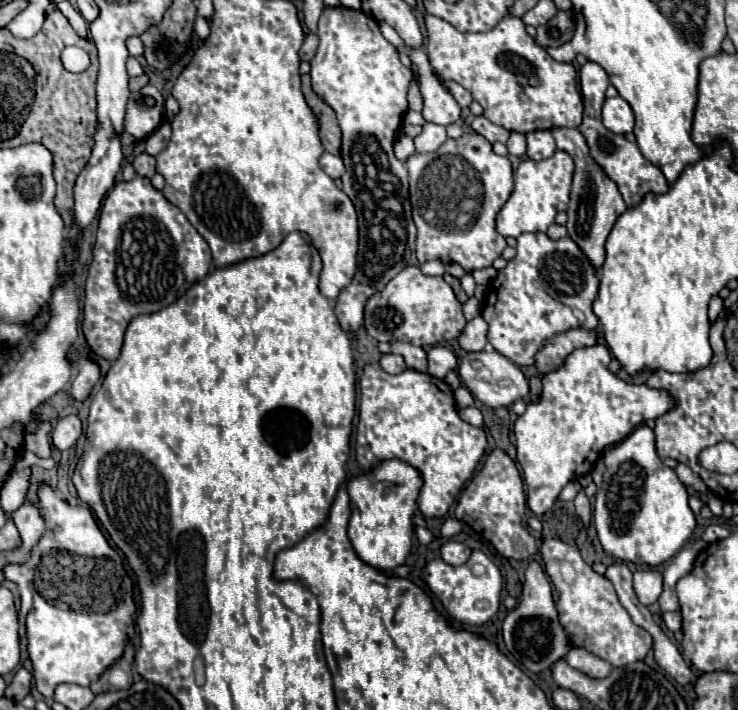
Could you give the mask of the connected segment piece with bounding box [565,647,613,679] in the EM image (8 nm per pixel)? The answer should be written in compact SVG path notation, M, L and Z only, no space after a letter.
M573 647L573 649L567 653L565 661L567 661L573 669L577 669L577 671L589 675L589 677L595 677L595 679L607 677L607 675L611 673L611 669L613 669L607 661L595 657L593 653L589 653L589 651L583 649L583 647Z

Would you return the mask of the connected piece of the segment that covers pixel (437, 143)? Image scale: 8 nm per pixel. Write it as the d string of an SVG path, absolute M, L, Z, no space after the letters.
M425 123L423 125L423 131L415 137L415 149L419 153L429 153L429 151L435 151L437 147L441 147L447 139L447 133L445 133L445 127L443 125L437 125L437 123Z

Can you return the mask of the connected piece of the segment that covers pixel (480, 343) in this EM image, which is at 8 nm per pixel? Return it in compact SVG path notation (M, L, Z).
M475 317L467 323L459 335L459 345L465 351L483 351L487 347L487 323L483 317Z

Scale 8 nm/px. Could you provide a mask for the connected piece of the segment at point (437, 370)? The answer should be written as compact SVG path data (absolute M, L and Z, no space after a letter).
M441 345L431 347L427 349L427 357L429 357L429 375L437 379L445 379L445 375L457 367L457 357L447 347Z

